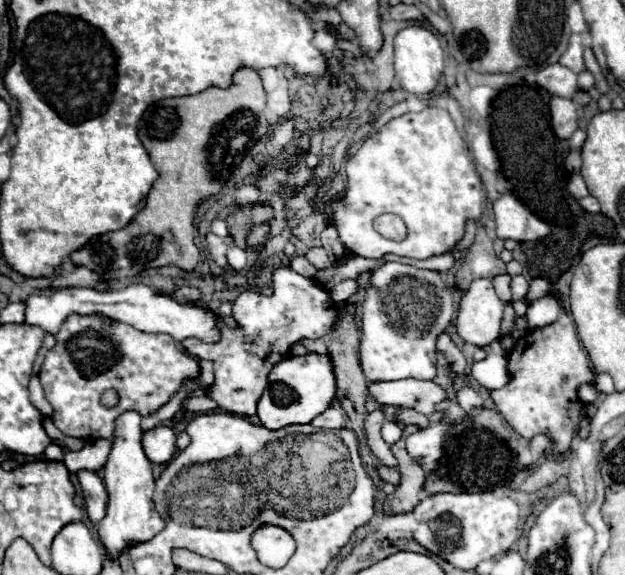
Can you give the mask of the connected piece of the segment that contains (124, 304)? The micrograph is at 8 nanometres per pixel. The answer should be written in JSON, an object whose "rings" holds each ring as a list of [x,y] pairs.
{"rings":[[[130,285],[120,291],[94,291],[94,289],[58,289],[52,295],[30,295],[26,299],[26,323],[38,325],[48,333],[60,331],[64,319],[68,315],[104,315],[108,319],[116,319],[120,323],[128,323],[146,333],[168,333],[172,339],[182,341],[186,337],[198,337],[206,343],[214,343],[220,339],[220,331],[216,327],[216,315],[206,311],[204,307],[180,305],[168,295],[156,293],[156,289],[146,285]]]}

